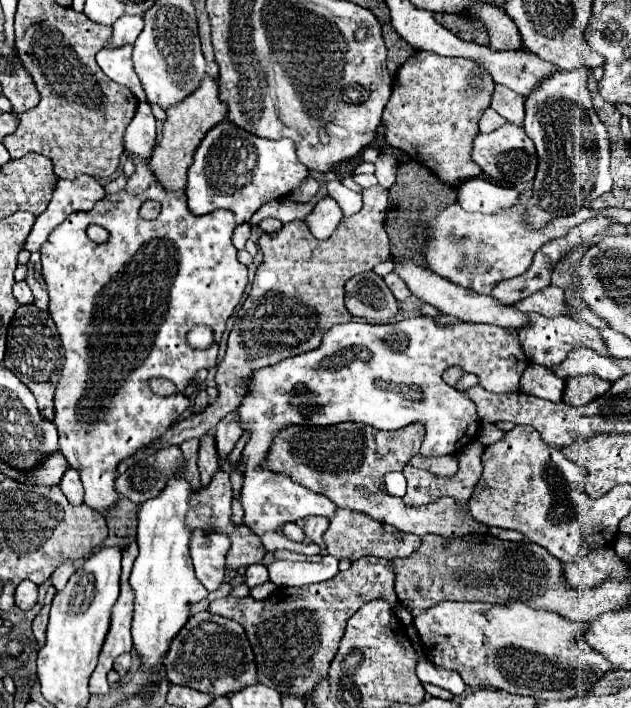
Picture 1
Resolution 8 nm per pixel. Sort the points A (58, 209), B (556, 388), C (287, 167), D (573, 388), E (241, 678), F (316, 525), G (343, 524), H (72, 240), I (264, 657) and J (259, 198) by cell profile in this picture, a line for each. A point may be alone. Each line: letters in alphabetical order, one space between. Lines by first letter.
A
B
C J
D
E
F
G
H
I

